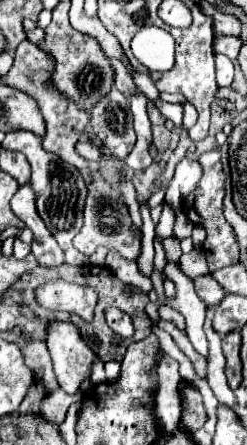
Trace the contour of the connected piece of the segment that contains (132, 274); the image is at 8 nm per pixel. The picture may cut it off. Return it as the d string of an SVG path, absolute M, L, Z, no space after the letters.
M114 250L108 252L105 266L117 276L118 279L140 288L143 292L146 292L146 294L154 288L151 279L143 276L139 272L136 261L128 261Z

